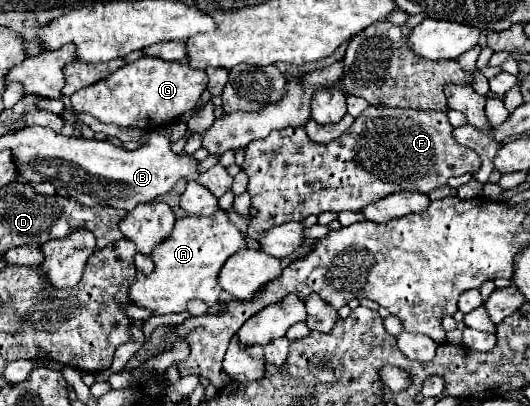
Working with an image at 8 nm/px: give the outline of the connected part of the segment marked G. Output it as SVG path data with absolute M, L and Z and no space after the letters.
M144 56L116 70L108 78L74 92L70 100L74 110L88 112L104 124L152 130L164 122L180 118L184 112L194 108L200 94L206 90L206 84L206 72L192 68L188 62L166 62Z

